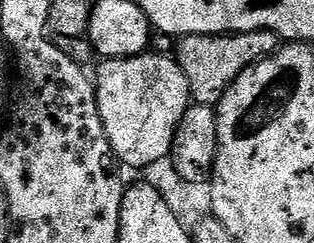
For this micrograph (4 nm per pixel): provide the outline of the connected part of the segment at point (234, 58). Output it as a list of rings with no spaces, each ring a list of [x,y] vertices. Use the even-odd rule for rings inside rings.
[[[261,29],[251,33],[227,33],[225,37],[192,35],[183,37],[176,45],[176,60],[188,79],[190,95],[195,105],[217,106],[227,87],[248,67],[280,48],[280,38],[272,31]]]

